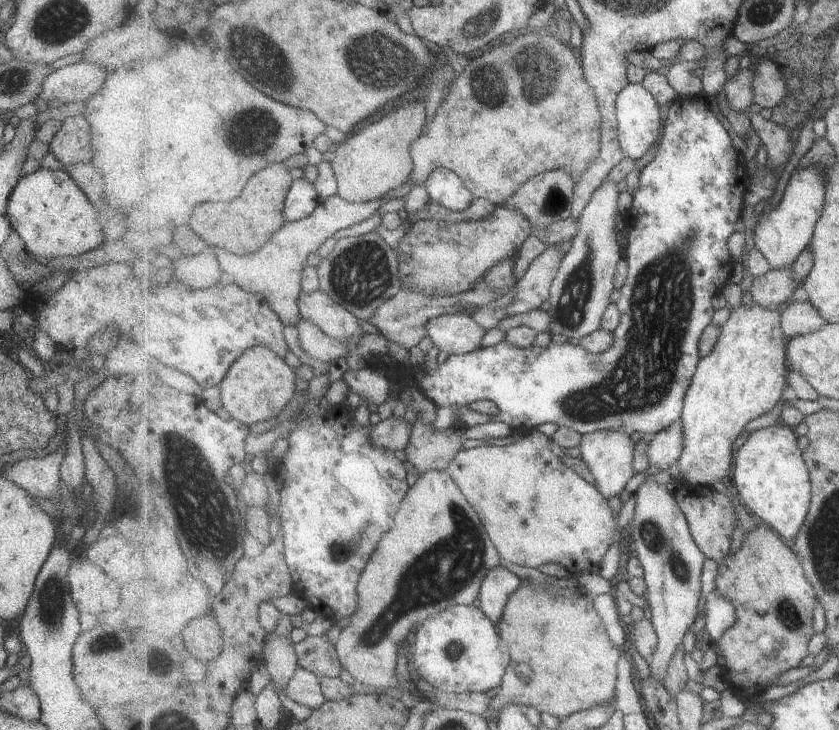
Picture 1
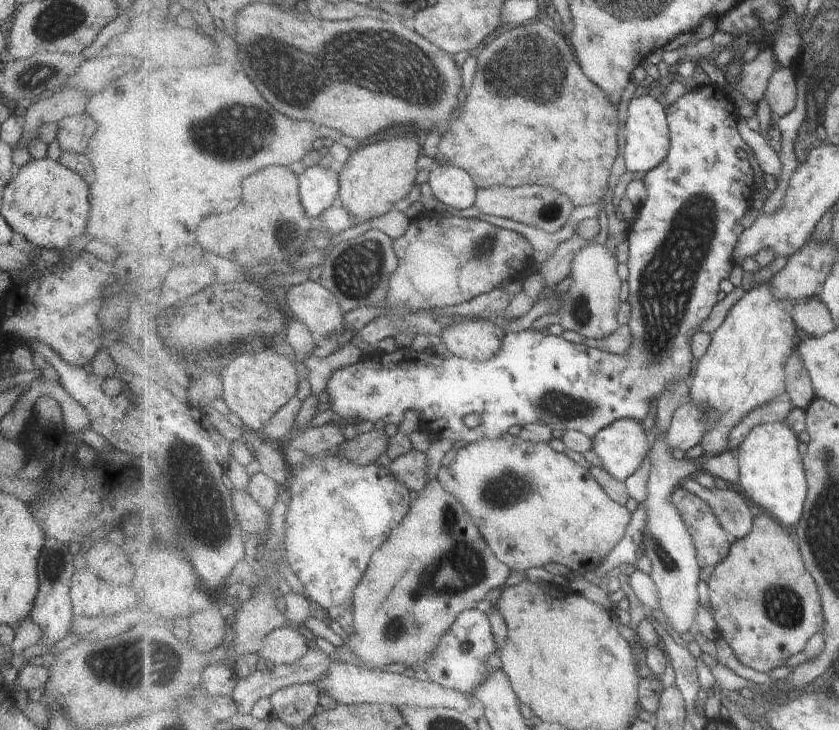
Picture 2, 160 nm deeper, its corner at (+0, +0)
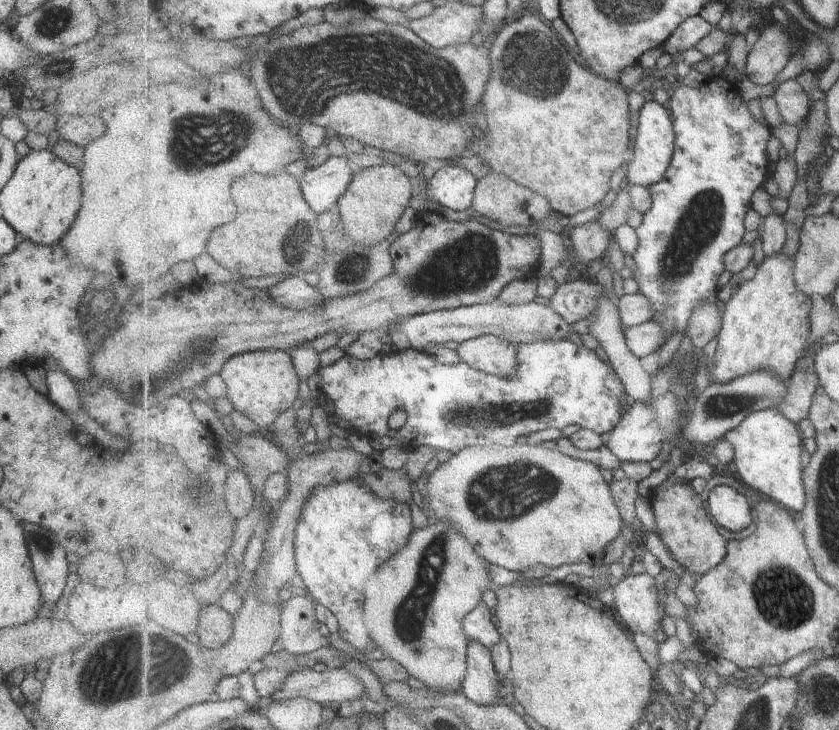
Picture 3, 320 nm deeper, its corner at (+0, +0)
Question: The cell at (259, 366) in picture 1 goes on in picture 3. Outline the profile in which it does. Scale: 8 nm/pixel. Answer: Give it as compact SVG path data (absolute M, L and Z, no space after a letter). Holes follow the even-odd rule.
M261 349L255 352L247 351L231 358L221 376L227 382L228 397L236 410L254 420L261 429L272 431L279 415L291 409L291 404L300 398L301 379L295 368L294 358L288 351Z

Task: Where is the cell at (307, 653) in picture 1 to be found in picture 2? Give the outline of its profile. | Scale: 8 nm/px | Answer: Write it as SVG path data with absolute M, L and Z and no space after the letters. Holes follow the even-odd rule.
M307 650L307 654L299 660L295 660L291 664L269 665L263 670L255 670L247 680L239 680L237 690L235 690L235 700L240 706L239 712L251 714L253 705L259 699L269 699L278 690L285 687L290 687L299 683L316 683L328 670L332 663L326 653L321 650Z

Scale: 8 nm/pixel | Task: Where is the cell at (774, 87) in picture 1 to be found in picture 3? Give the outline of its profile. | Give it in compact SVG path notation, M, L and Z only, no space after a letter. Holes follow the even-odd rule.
M795 79L779 84L773 98L778 102L781 114L787 123L799 127L803 126L803 122L807 122L812 107L803 86Z

